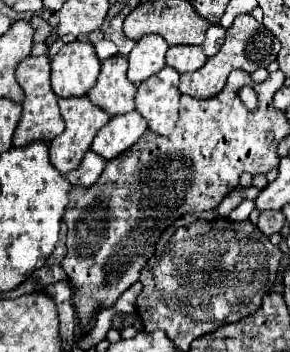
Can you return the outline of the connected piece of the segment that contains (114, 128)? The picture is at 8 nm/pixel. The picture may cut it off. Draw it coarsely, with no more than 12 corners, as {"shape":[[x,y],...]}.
{"shape":[[136,110],[112,116],[92,150],[116,158],[148,128]]}

